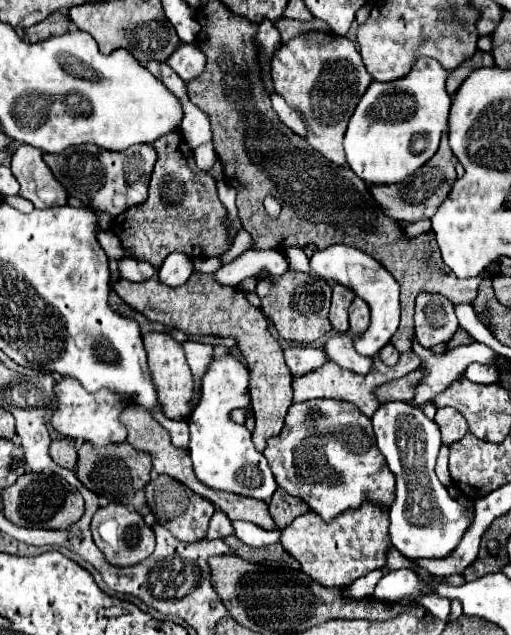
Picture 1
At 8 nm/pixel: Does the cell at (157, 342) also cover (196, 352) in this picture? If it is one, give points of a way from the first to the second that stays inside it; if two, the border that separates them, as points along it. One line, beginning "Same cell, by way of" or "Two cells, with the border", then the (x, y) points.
Two cells, with the border (182, 344), (189, 367), (191, 368), (193, 374), (193, 409)

